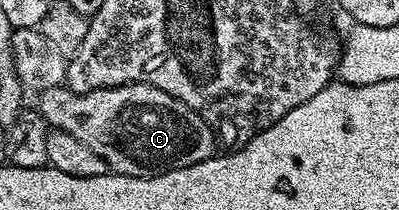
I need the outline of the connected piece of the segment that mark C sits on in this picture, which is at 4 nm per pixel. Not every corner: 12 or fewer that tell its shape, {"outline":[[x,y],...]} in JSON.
{"outline":[[148,83],[39,92],[49,128],[109,172],[198,165],[216,132]]}

